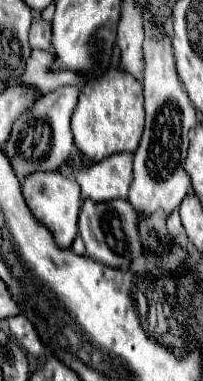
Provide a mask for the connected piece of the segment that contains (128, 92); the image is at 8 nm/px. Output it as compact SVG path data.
M109 70L101 78L89 80L81 88L79 102L71 118L75 146L91 162L105 160L119 152L135 152L143 134L143 124L143 86L125 70Z

